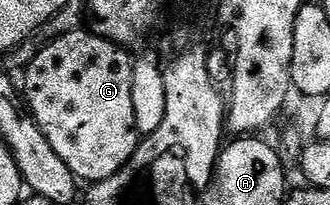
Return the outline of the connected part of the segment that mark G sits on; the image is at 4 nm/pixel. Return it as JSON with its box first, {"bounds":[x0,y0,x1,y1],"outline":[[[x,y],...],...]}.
{"bounds":[23,28,139,184],"outline":[[[85,28],[56,35],[52,40],[54,42],[30,57],[28,66],[23,70],[25,86],[29,89],[28,113],[43,136],[47,136],[51,148],[55,148],[59,160],[63,160],[63,164],[71,168],[78,180],[85,184],[103,182],[118,174],[139,149],[133,103],[134,59],[129,59],[125,55],[128,53],[118,43],[101,38]]]}

